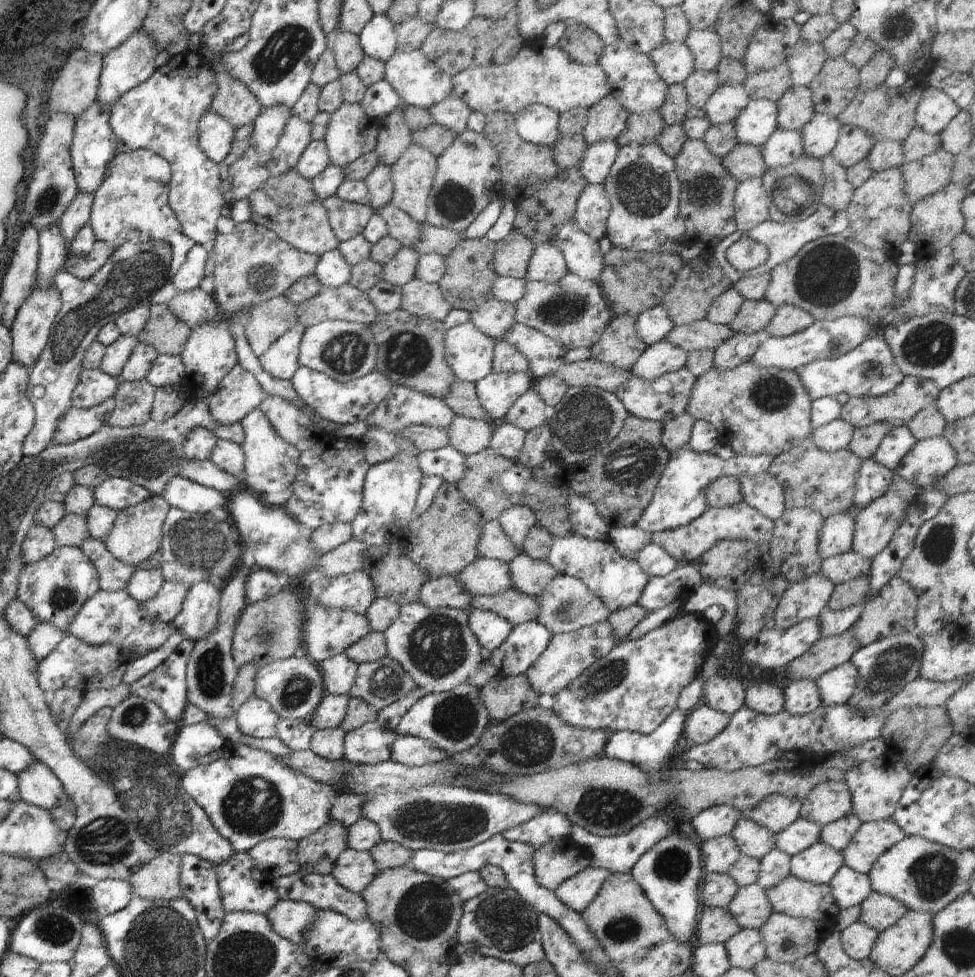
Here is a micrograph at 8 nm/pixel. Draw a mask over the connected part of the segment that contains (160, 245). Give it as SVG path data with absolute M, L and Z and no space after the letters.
M130 241L115 249L106 264L86 280L76 278L64 270L60 270L53 278L53 284L61 296L61 307L54 319L50 338L30 370L29 392L35 386L42 386L44 396L38 398L28 394L28 400L35 410L35 421L23 442L24 455L36 456L51 444L58 419L71 406L71 392L79 381L78 373L83 369L84 353L100 329L105 324L114 323L116 317L124 311L152 303L155 292L168 281L171 260L172 249L166 241Z

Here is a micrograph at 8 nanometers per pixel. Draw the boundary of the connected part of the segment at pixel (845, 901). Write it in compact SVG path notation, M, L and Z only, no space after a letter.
M845 864L840 867L828 885L840 910L861 905L873 891L868 875L860 874Z

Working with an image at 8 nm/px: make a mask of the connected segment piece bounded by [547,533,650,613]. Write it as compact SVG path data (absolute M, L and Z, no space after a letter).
M574 533L553 537L547 561L560 575L580 579L610 612L635 605L646 586L648 573L634 560L623 557L609 541L595 541Z

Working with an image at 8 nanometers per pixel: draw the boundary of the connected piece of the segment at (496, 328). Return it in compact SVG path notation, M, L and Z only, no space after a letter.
M496 298L488 299L473 309L470 315L476 328L494 340L500 340L515 323L516 305Z

